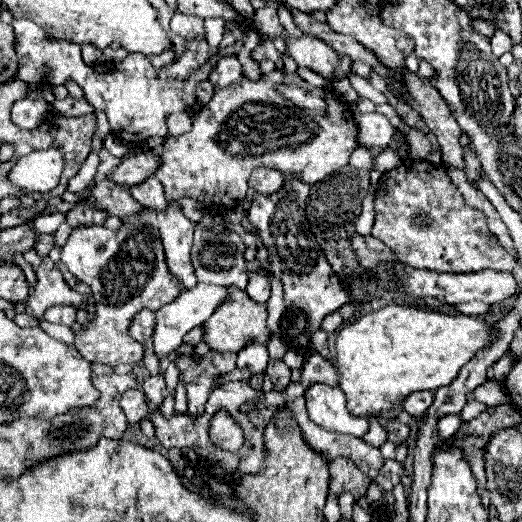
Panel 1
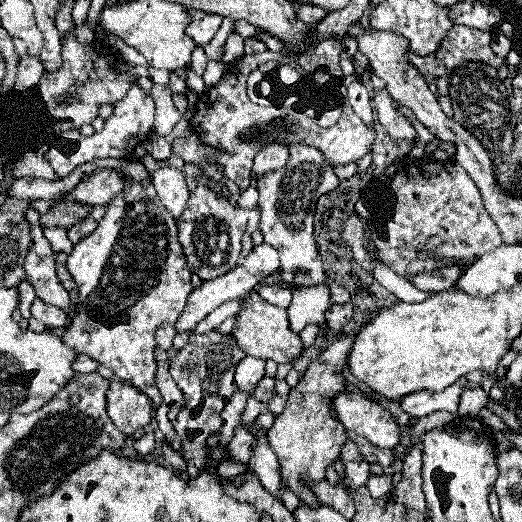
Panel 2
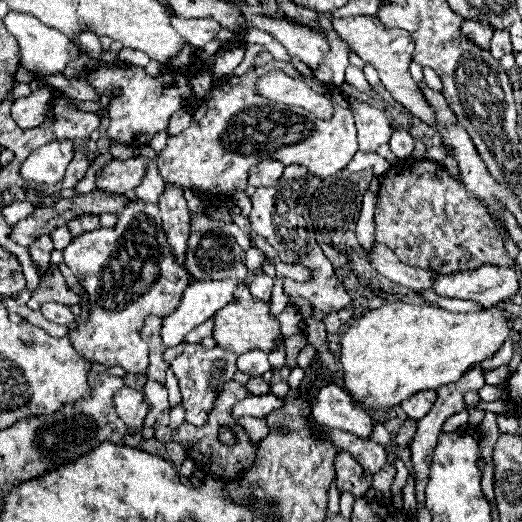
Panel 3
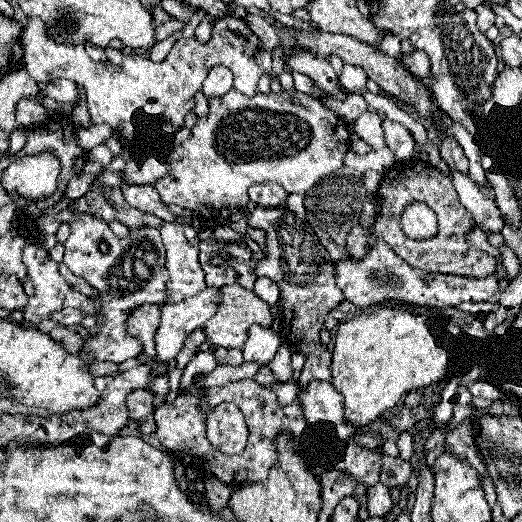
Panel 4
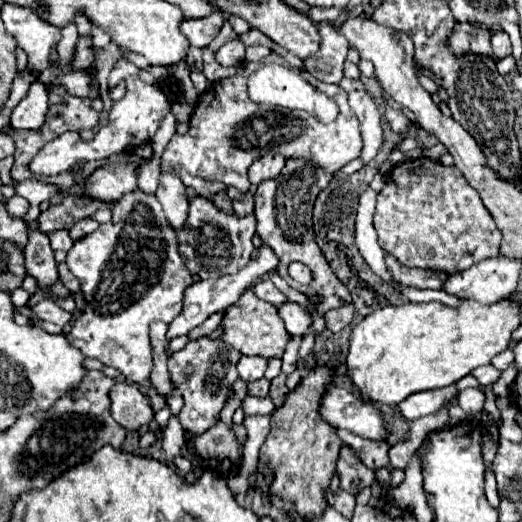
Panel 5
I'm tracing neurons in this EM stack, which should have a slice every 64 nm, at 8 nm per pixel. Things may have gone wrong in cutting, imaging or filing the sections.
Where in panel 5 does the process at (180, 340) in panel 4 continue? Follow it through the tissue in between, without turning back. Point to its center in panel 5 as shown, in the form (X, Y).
(204, 298)

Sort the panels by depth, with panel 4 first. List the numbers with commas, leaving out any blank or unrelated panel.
4, 1, 3, 5, 2

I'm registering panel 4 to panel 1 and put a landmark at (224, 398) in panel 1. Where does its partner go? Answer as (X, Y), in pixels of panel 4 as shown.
(229, 397)

